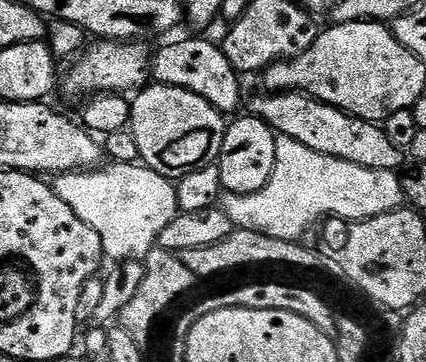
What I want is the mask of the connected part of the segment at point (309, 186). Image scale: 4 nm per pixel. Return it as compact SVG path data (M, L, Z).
M280 135L276 139L276 166L270 175L270 183L266 183L262 191L250 195L228 193L223 198L222 208L230 215L236 229L258 231L274 239L300 241L312 224L315 226L327 218L364 221L368 217L386 215L404 204L399 172L367 169L346 159L327 157Z

